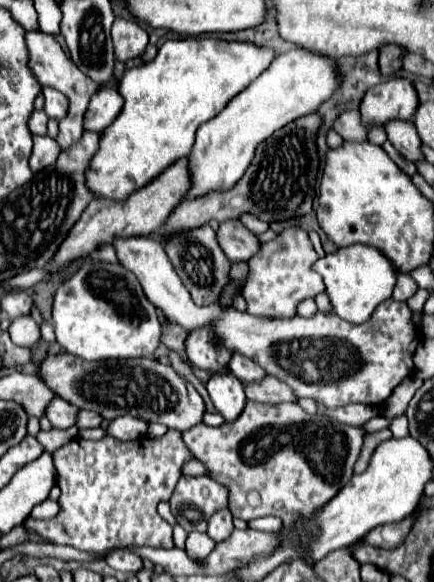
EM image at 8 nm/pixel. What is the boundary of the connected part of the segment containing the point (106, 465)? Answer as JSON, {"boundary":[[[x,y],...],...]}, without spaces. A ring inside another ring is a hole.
{"boundary":[[[167,430],[161,438],[135,438],[135,440],[117,440],[105,436],[103,440],[83,440],[73,438],[65,446],[53,452],[53,462],[57,468],[57,486],[61,488],[59,496],[59,514],[51,520],[31,518],[31,528],[39,536],[47,538],[51,544],[73,546],[85,552],[107,552],[111,548],[123,546],[153,546],[153,548],[173,548],[173,528],[157,516],[157,504],[169,502],[171,492],[181,478],[185,462],[193,460],[193,452],[185,446],[179,430]]]}

